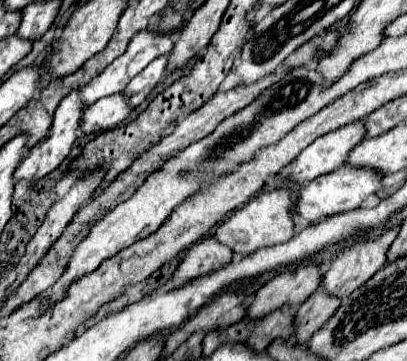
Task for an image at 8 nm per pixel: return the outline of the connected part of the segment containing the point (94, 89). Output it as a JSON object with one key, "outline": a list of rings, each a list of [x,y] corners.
{"outline":[[[141,31],[133,41],[129,43],[129,49],[125,55],[117,57],[99,77],[89,81],[85,87],[81,87],[79,97],[83,105],[93,105],[101,97],[121,93],[125,85],[141,71],[145,69],[153,59],[159,55],[167,55],[173,49],[171,37],[159,37],[153,31]]]}

